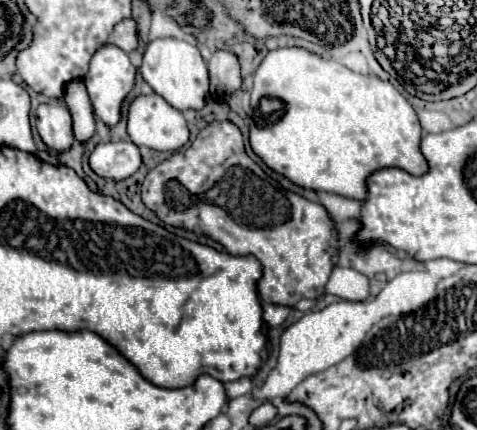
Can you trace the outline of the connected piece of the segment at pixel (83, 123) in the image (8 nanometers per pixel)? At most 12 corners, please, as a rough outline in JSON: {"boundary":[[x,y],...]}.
{"boundary":[[82,80],[66,88],[66,106],[74,136],[94,136],[94,110]]}

